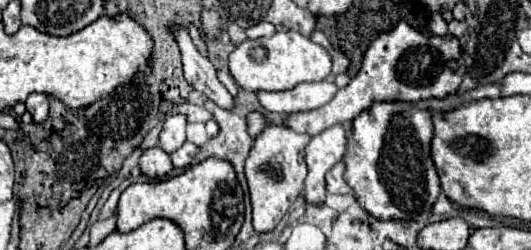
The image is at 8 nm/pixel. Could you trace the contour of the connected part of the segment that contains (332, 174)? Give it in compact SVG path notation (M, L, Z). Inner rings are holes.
M336 163L328 173L326 173L326 189L328 193L336 193L336 195L346 195L346 193L352 193L350 185L344 181L342 177L344 173L344 163Z

